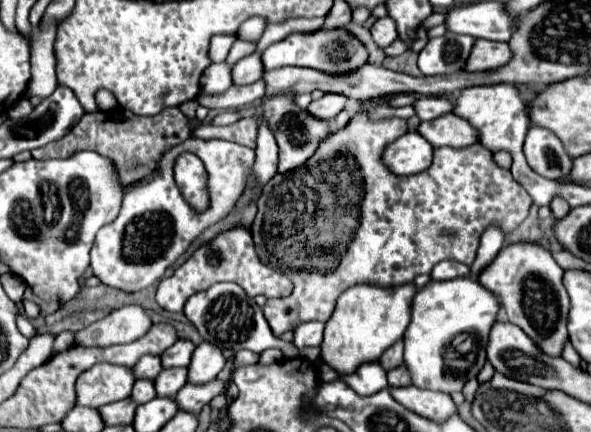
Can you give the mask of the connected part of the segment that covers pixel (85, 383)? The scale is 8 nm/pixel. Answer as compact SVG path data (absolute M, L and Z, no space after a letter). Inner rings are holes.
M97 363L77 377L77 405L97 409L101 405L127 399L133 383L135 379L131 369L111 363Z

